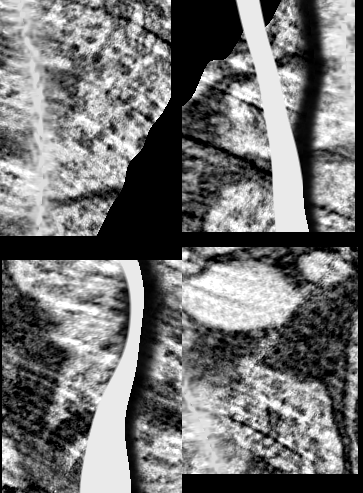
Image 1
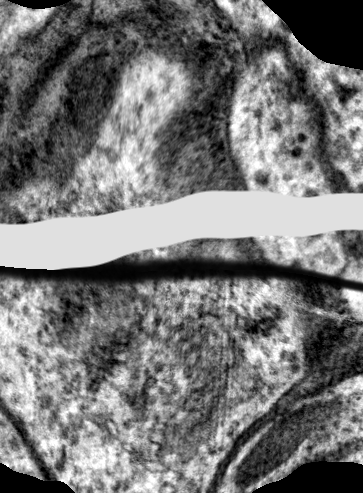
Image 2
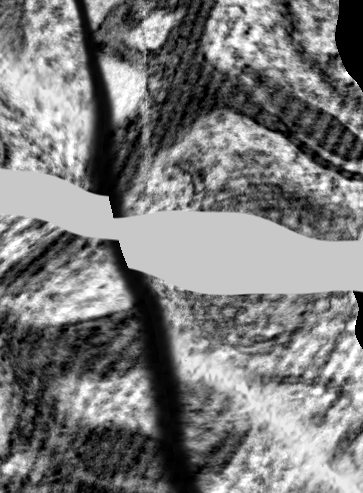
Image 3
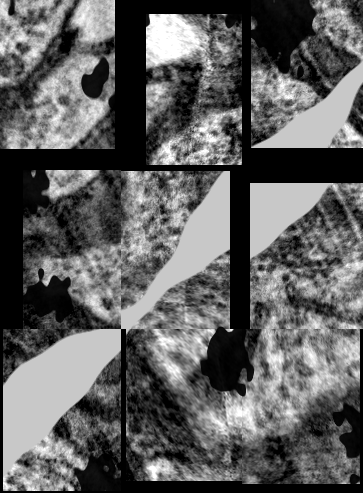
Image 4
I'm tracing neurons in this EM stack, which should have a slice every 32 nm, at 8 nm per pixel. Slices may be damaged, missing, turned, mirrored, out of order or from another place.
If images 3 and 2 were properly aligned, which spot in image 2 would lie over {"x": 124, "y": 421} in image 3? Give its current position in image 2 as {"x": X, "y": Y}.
{"x": 109, "y": 134}

